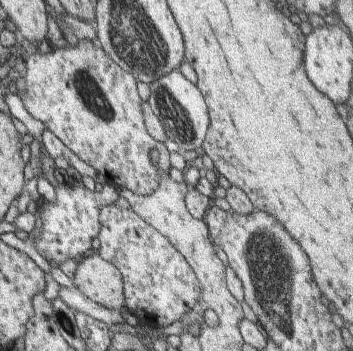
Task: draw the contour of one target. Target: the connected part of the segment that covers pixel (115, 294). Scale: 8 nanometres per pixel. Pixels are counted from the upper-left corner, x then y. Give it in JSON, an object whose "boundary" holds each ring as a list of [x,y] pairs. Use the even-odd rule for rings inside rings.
{"boundary":[[[97,250],[85,254],[74,272],[74,287],[87,298],[109,310],[121,310],[125,305],[124,280],[121,271],[101,258]]]}

